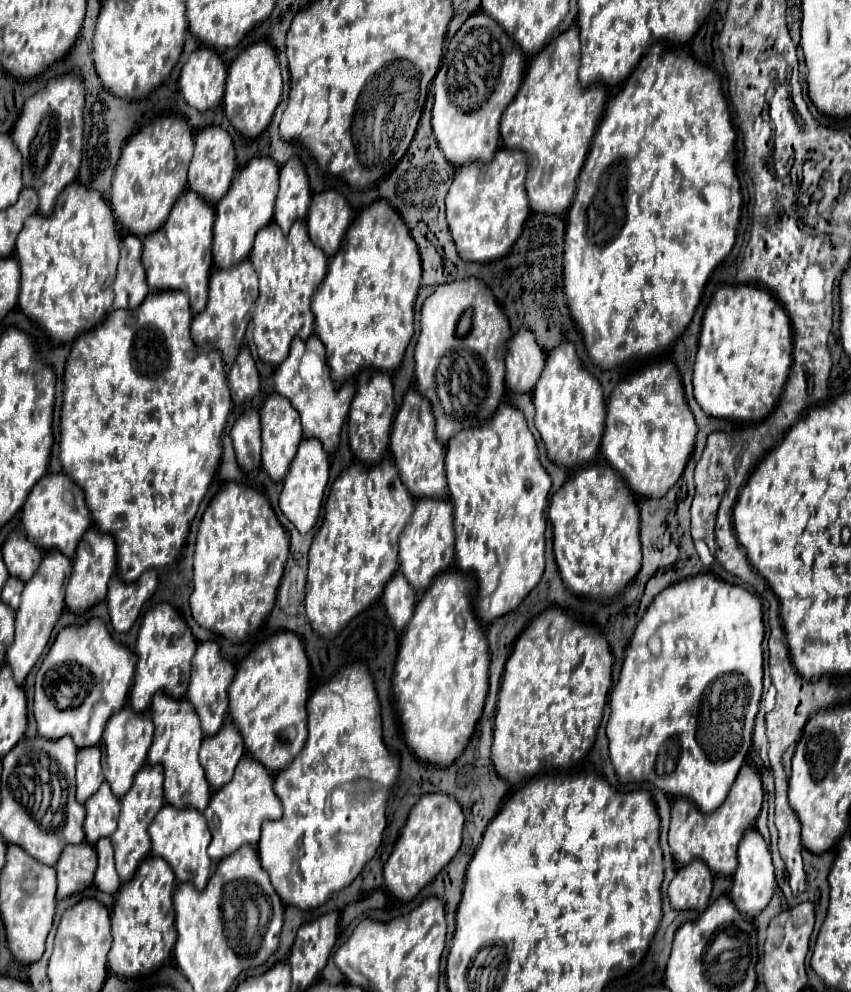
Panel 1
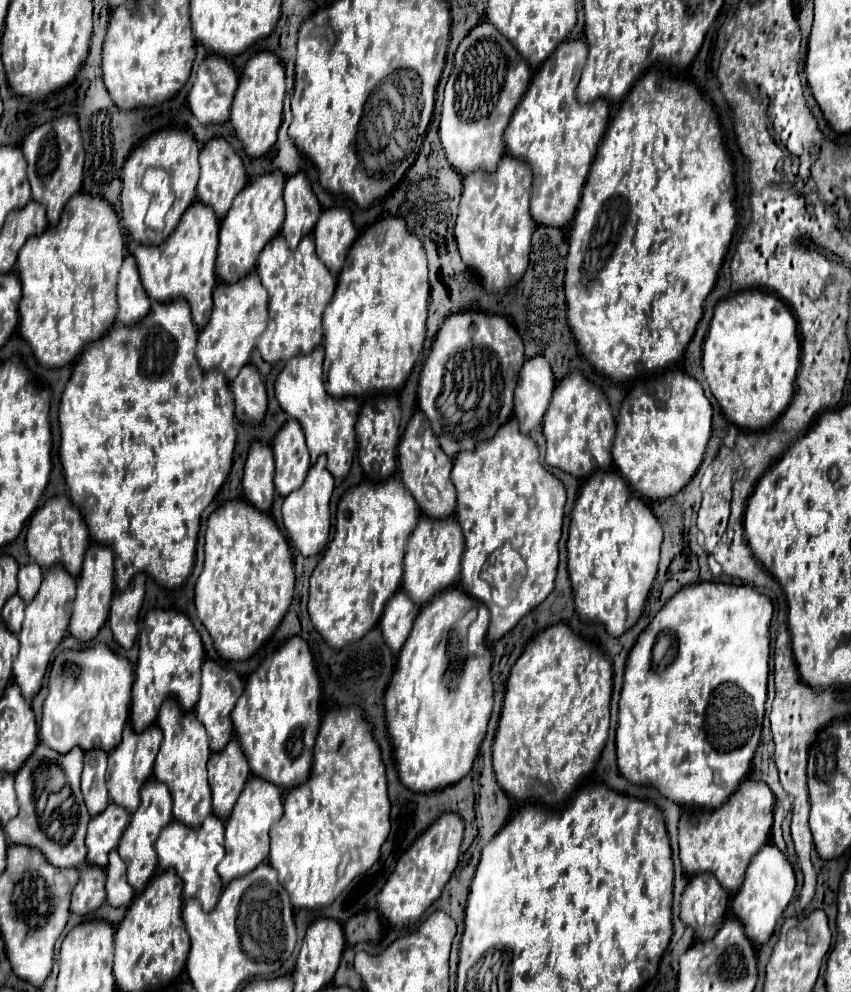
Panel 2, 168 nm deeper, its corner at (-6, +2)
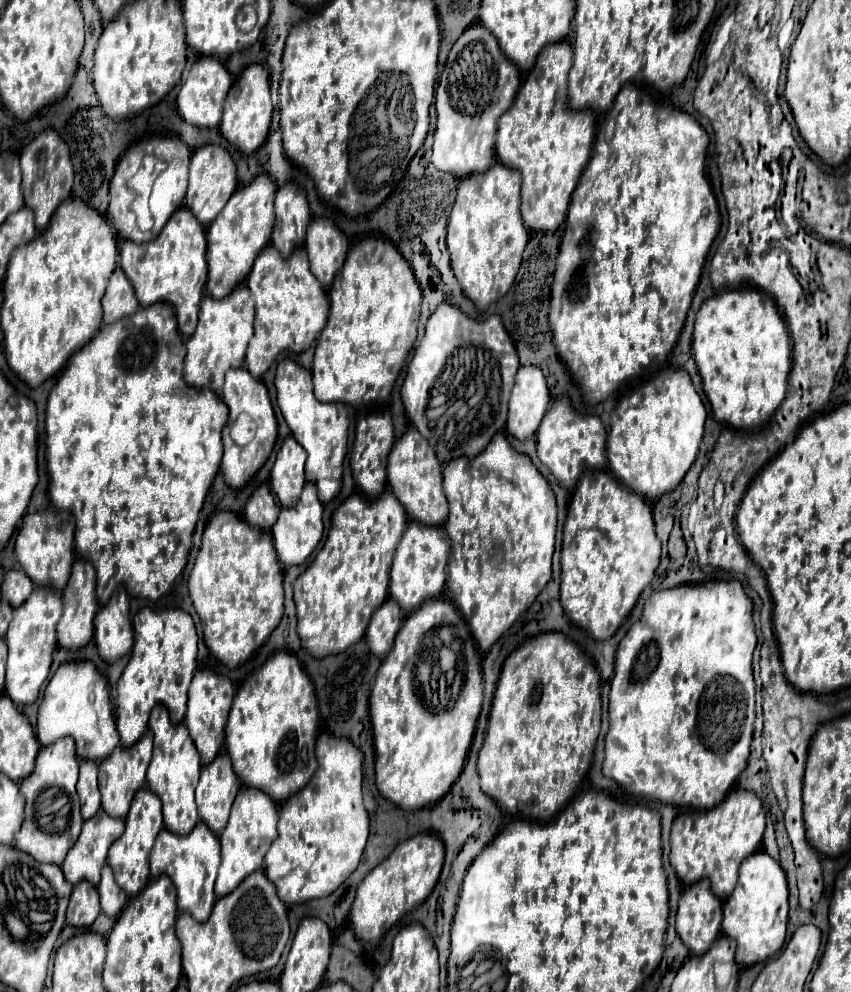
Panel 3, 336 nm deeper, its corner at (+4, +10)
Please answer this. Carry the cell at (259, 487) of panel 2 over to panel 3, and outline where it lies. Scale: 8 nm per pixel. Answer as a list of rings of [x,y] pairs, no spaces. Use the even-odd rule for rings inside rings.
[[[267,484],[259,486],[253,496],[249,498],[245,506],[245,518],[251,526],[261,530],[271,530],[277,522],[277,516],[281,512],[281,506],[275,502],[275,498],[269,494]]]

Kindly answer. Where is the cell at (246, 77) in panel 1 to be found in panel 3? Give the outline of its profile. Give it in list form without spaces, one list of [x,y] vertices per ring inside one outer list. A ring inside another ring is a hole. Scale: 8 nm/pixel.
[[[251,64],[239,76],[235,88],[229,90],[219,130],[235,148],[239,148],[243,154],[251,154],[265,142],[271,124],[271,114],[273,114],[273,104],[269,94],[269,72],[261,64]]]

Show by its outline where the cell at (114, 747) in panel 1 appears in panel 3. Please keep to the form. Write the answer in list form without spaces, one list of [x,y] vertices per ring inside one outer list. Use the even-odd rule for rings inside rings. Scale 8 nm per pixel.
[[[147,730],[145,736],[143,736],[133,748],[121,748],[121,746],[117,746],[117,748],[113,750],[113,754],[99,764],[101,808],[103,808],[109,816],[125,820],[135,792],[147,786],[145,774],[147,774],[147,766],[149,766],[149,762],[151,762],[151,750],[153,750],[153,734]]]

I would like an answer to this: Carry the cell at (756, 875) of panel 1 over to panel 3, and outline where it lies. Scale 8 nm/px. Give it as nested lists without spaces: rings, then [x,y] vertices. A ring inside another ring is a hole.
[[[759,850],[749,856],[739,868],[739,880],[733,894],[723,906],[721,932],[737,942],[735,960],[739,966],[749,968],[757,962],[777,954],[787,938],[787,914],[789,914],[789,888],[783,868],[767,852]]]

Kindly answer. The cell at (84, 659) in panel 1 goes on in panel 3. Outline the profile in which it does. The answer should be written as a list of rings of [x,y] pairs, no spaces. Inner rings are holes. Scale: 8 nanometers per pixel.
[[[91,662],[61,664],[55,676],[51,678],[39,706],[39,716],[37,716],[39,742],[43,746],[51,746],[67,736],[75,740],[79,760],[101,762],[119,744],[113,718],[113,704],[111,704],[111,686]]]

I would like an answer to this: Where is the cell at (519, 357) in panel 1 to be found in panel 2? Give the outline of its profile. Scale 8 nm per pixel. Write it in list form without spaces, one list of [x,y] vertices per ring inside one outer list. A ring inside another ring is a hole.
[[[543,354],[525,360],[515,386],[515,418],[523,434],[531,434],[543,422],[553,388],[555,376]]]

